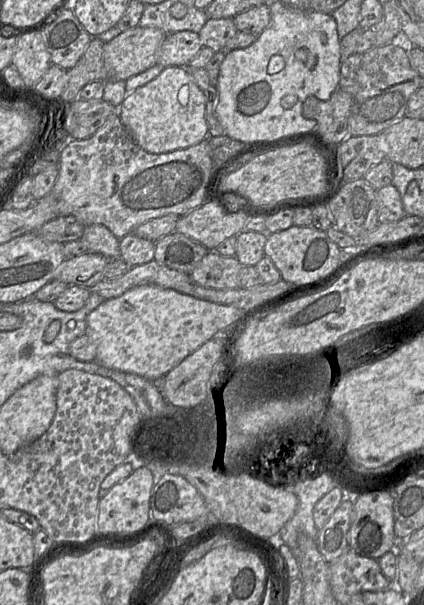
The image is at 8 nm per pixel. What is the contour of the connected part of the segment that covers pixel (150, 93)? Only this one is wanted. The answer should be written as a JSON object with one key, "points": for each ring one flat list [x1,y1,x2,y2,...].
{"points":[[189,66,164,67,157,77,126,94,118,114,133,141,149,153,187,148,208,138,205,96,191,77]]}

